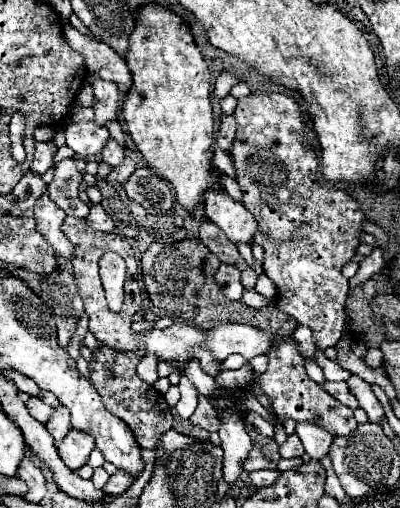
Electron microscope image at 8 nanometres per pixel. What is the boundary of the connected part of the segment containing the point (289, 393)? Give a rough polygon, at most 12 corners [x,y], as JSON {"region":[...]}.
{"region":[[276,337],[260,375],[282,419],[332,435],[358,427],[304,369],[292,337]]}

